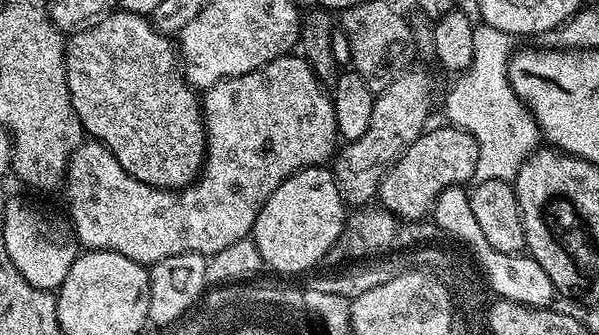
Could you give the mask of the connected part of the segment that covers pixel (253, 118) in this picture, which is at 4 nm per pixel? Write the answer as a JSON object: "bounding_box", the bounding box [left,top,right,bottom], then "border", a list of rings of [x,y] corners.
{"bounding_box":[65,55,336,267],"border":[[[301,55],[278,57],[245,75],[227,77],[202,94],[203,126],[207,132],[207,156],[195,182],[184,189],[158,189],[133,179],[99,141],[84,140],[67,165],[65,190],[69,222],[84,250],[104,249],[125,255],[150,267],[169,255],[210,255],[237,243],[254,230],[261,207],[298,169],[313,169],[332,160],[336,152],[335,112],[330,92],[317,79],[313,67]]]}

